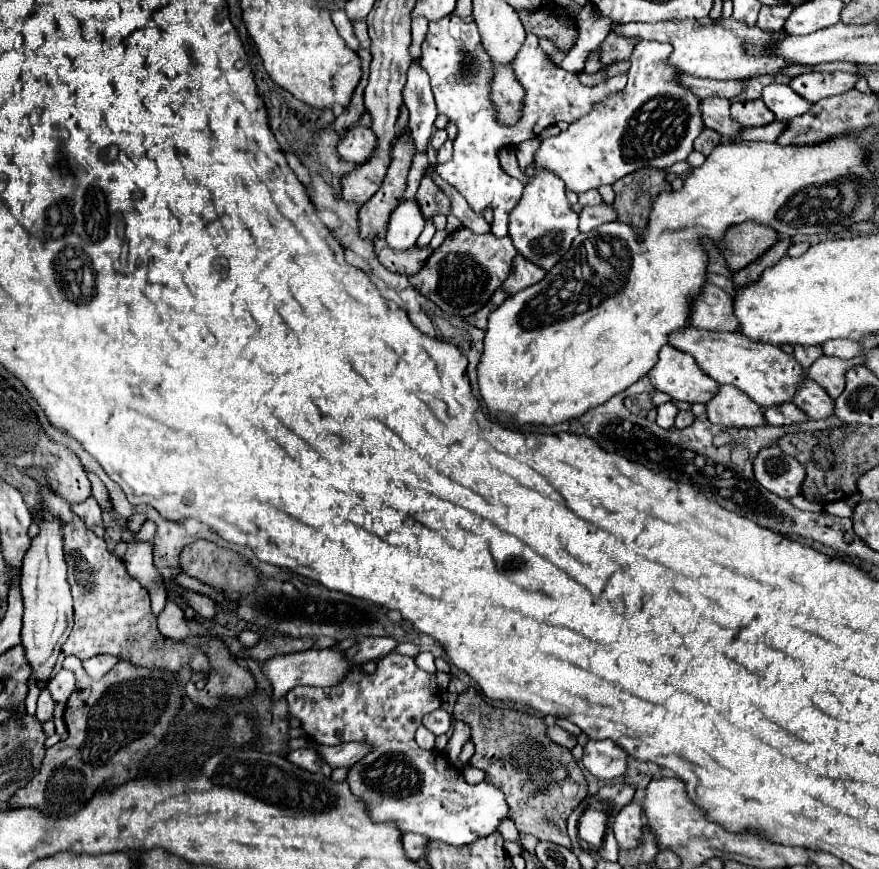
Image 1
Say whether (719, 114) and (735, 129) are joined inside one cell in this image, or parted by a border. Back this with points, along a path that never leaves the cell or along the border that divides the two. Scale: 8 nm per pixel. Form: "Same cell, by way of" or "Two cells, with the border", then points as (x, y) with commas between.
Same cell, by way of (725, 124)

